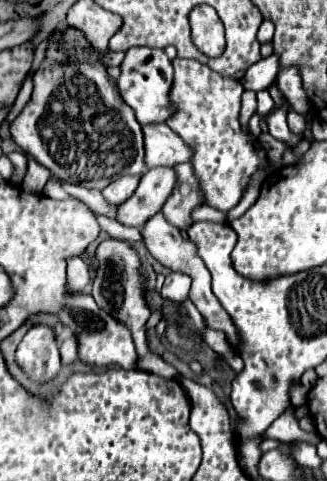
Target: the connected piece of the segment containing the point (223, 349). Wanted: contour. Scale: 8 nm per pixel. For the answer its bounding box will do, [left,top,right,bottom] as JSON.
[203,328,243,372]

